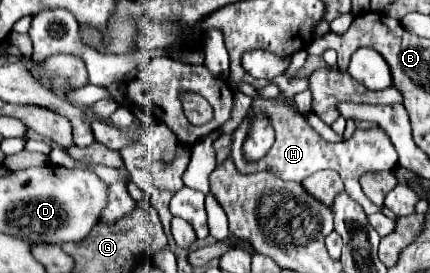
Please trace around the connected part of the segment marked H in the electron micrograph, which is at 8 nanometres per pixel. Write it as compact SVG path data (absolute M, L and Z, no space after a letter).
M276 76L272 80L272 84L276 84L280 88L280 94L276 96L276 100L254 100L252 102L252 110L264 114L270 120L270 124L274 128L274 134L276 134L276 140L274 140L272 148L268 150L268 154L264 158L254 160L254 162L246 160L246 156L242 152L242 144L244 144L244 140L248 136L250 124L248 124L248 120L242 120L240 128L234 132L234 144L232 144L232 156L230 156L236 162L236 168L242 174L254 174L254 172L260 172L260 170L272 170L280 178L294 180L294 182L302 182L306 176L310 176L310 174L314 174L318 170L330 168L330 170L336 170L342 176L346 192L364 208L366 214L380 212L380 214L384 214L384 216L388 216L392 220L398 220L398 216L394 212L388 212L386 208L372 204L362 194L362 188L360 188L360 182L358 182L358 178L360 178L360 174L364 174L364 170L386 170L386 168L394 168L398 164L396 148L392 146L392 142L384 134L384 130L378 128L378 126L374 126L370 130L356 130L350 140L344 140L340 144L330 144L316 130L312 130L312 126L304 120L304 116L298 112L298 108L294 104L294 96L298 92L306 90L308 84L304 80L290 80L286 76Z

